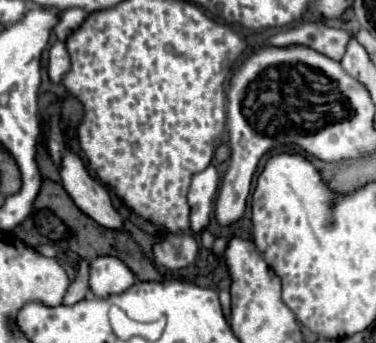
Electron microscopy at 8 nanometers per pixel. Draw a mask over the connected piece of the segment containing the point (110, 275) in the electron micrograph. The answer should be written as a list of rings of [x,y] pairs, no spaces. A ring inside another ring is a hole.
[[[97,257],[89,269],[89,289],[95,297],[119,295],[135,283],[131,269],[117,257]]]

